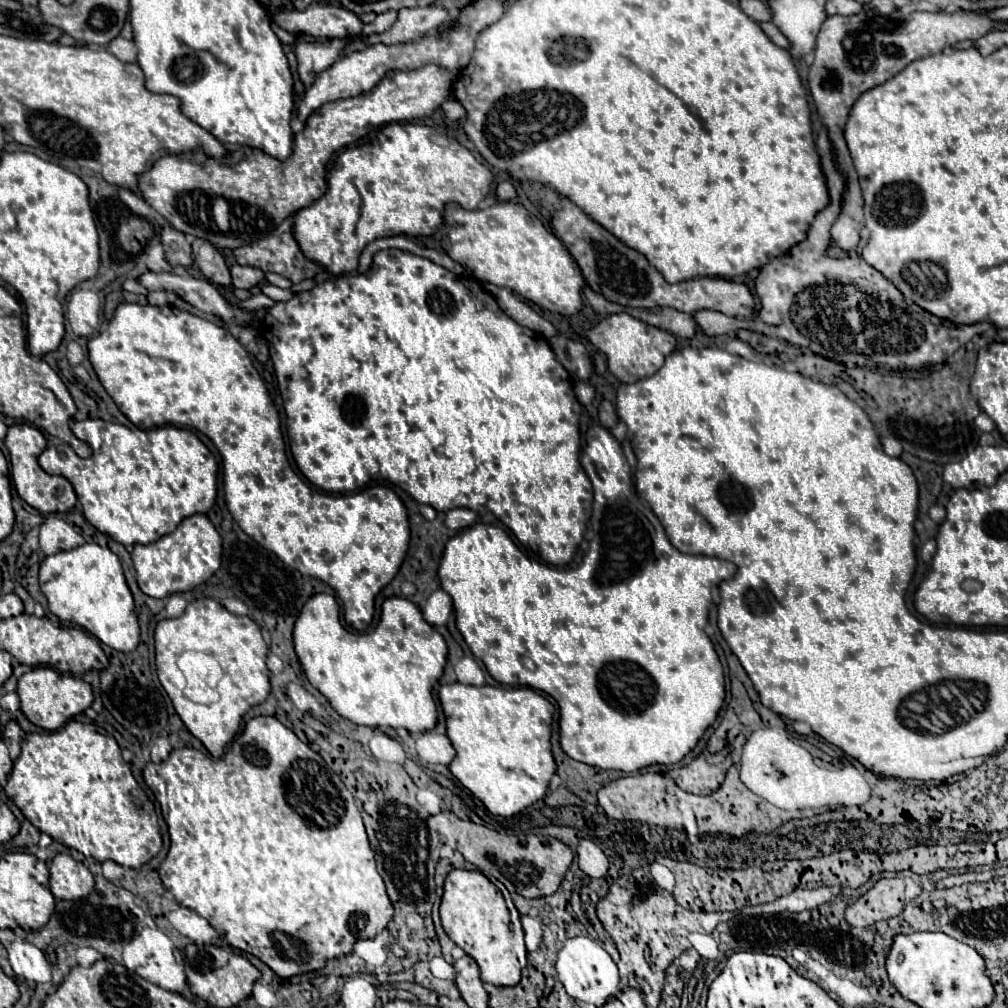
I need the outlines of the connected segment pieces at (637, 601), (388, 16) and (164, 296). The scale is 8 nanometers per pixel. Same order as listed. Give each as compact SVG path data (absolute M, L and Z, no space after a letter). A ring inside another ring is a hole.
M598 486L594 490L594 504L592 504L590 522L592 522L592 530L594 530L594 538L590 542L590 552L585 555L584 564L580 564L578 568L570 568L570 570L554 568L554 566L540 564L534 559L529 559L518 550L518 546L512 542L512 538L500 526L474 524L474 526L466 528L464 532L460 532L458 536L454 536L446 544L446 550L444 550L440 568L438 568L438 578L440 578L442 590L446 590L452 596L454 612L456 612L456 624L458 624L458 630L462 632L466 644L470 646L472 654L478 660L484 662L486 670L490 672L490 676L496 682L514 686L514 678L516 678L518 686L528 686L528 688L534 688L534 690L542 690L558 702L560 714L562 714L562 718L560 718L560 744L562 744L562 750L570 758L574 758L578 762L584 762L588 766L598 766L598 768L604 768L604 770L622 770L622 772L636 772L636 770L646 768L650 764L680 762L696 746L696 742L706 732L706 728L716 720L716 716L718 716L718 712L724 704L726 690L724 690L722 664L718 660L718 654L716 654L710 638L704 632L704 626L708 622L708 608L710 608L710 602L712 602L712 598L710 598L712 586L716 586L724 580L730 580L736 574L736 566L732 562L710 558L710 556L692 556L692 554L680 554L680 552L676 552L676 556L671 556L675 549L651 509L645 508L642 512L632 502L628 504L628 502L622 502L622 500L606 498L598 490ZM566 640L572 640L572 642L570 642L570 646L562 648Z
M384 12L384 14L378 14L374 22L366 24L362 28L362 36L372 36L372 34L380 34L380 32L386 32L390 30L390 26L396 22L396 12Z
M150 292L148 294L148 304L174 304L174 294L172 292Z

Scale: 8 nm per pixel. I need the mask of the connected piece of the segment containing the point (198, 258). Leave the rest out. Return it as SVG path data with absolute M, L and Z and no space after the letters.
M196 238L192 244L192 254L194 254L194 262L198 264L200 272L216 284L228 286L230 284L230 272L228 266L222 258L222 254L208 242L202 238Z

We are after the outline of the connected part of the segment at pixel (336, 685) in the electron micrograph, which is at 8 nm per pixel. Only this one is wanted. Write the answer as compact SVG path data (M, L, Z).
M314 594L302 608L294 626L294 648L310 684L328 698L332 710L360 726L406 728L410 734L432 730L438 722L432 690L444 674L448 646L406 598L388 598L382 604L382 618L372 634L352 634L340 624L340 608L330 594Z

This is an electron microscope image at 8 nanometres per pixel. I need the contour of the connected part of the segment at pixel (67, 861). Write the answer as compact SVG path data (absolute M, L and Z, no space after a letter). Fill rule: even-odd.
M58 854L50 866L50 890L60 900L80 900L94 890L94 878L82 862Z

